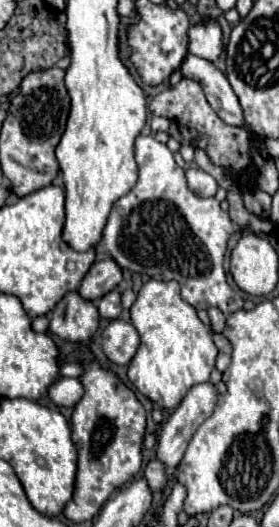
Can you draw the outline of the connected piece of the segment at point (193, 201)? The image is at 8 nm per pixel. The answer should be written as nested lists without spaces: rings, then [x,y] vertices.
[[[139,136],[139,138],[135,140],[134,147],[135,160],[138,166],[137,184],[135,184],[135,188],[133,188],[127,196],[123,196],[123,198],[119,198],[119,200],[115,202],[115,206],[113,206],[113,210],[111,210],[111,220],[107,220],[107,226],[105,226],[105,230],[103,230],[103,240],[99,242],[97,254],[99,254],[99,256],[101,256],[101,254],[111,254],[111,258],[113,258],[121,268],[127,268],[127,270],[139,272],[139,274],[147,274],[147,276],[151,276],[151,278],[155,278],[155,280],[177,280],[177,282],[181,284],[181,294],[183,294],[183,298],[185,298],[191,306],[195,306],[197,310],[205,310],[205,308],[215,306],[215,308],[219,308],[225,316],[229,316],[229,314],[235,312],[235,310],[241,310],[241,308],[243,308],[243,298],[227,284],[227,276],[225,276],[225,268],[223,268],[223,258],[225,258],[225,252],[227,252],[227,240],[229,240],[229,236],[231,236],[233,232],[240,231],[241,227],[239,228],[239,226],[235,226],[235,224],[231,222],[229,214],[221,210],[221,206],[219,206],[219,202],[217,202],[215,198],[199,198],[199,196],[195,196],[195,194],[189,190],[183,168],[179,168],[179,166],[175,164],[173,152],[171,152],[165,144],[157,142],[153,136]]]

